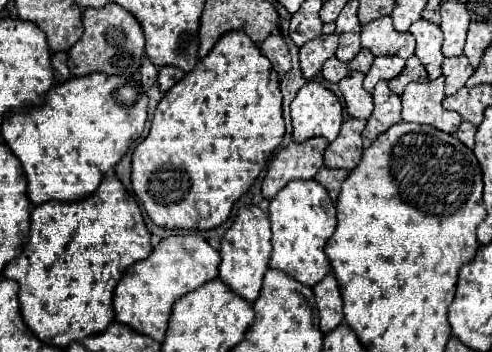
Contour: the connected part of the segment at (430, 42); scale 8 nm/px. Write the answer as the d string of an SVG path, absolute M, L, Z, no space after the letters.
M427 19L415 21L409 31L417 39L415 55L421 59L423 67L427 69L429 79L437 79L441 75L441 61L443 61L443 53L441 53L443 31L439 29L439 25L429 23Z

